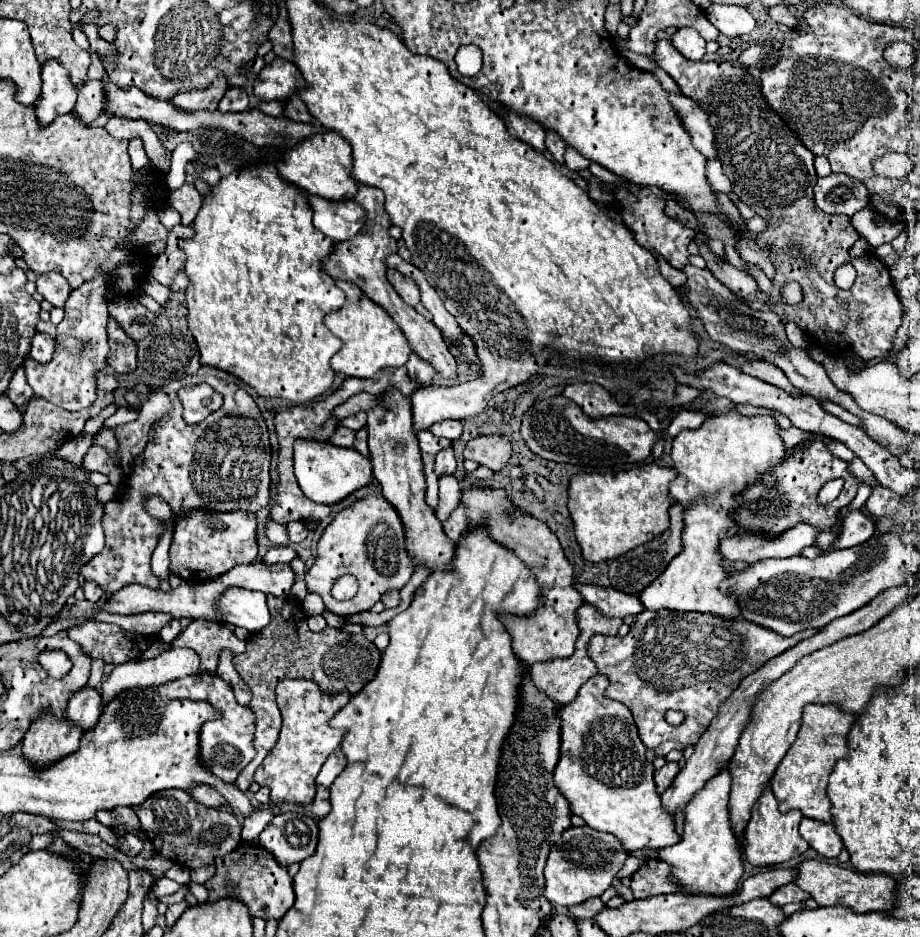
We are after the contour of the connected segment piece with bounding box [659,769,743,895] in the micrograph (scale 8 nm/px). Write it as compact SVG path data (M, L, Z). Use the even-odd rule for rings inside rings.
M723 769L719 775L707 781L703 789L691 797L685 807L683 837L677 845L661 849L659 859L671 865L671 881L675 881L683 893L689 895L733 895L743 875L743 861L739 841L729 825L729 789L731 777Z

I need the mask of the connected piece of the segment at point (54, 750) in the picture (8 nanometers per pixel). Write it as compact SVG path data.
M41 717L31 723L23 745L23 757L35 767L45 769L51 761L59 761L59 757L67 757L79 747L81 729L71 725L67 719L57 717Z

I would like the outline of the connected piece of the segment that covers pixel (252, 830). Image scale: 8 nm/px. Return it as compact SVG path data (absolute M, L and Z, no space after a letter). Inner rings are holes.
M259 809L253 815L245 817L243 823L243 841L251 841L259 837L259 833L267 827L267 823L273 819L273 809Z

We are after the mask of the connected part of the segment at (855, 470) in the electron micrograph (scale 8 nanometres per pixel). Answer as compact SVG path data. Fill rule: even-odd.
M855 459L855 461L851 461L849 463L849 471L851 471L851 475L853 477L857 477L861 483L863 481L867 481L871 487L875 487L875 485L879 485L879 483L875 483L875 477L873 477L873 473L863 465L863 461L861 459Z

